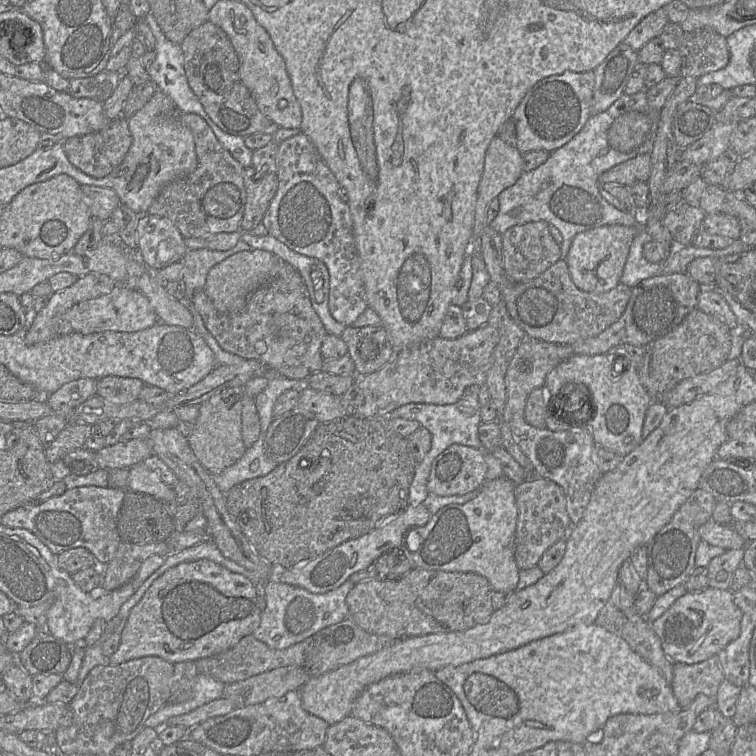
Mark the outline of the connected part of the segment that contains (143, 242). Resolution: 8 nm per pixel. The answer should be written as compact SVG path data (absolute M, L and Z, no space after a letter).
M149 213L139 214L137 241L143 261L154 271L181 259L188 250L185 238L168 218Z

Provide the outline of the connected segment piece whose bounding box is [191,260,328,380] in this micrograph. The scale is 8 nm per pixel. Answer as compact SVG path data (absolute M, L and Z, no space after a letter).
M278 260L270 272L270 278L248 296L245 308L238 314L218 312L204 290L196 292L191 298L191 303L223 350L244 359L257 360L275 375L289 379L307 380L311 375L323 370L321 347L328 332L312 306L300 273L284 260Z

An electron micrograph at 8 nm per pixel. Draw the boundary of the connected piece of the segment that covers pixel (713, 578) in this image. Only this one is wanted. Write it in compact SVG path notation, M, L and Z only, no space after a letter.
M729 549L713 558L708 568L708 586L729 590L735 570L743 563L745 549Z

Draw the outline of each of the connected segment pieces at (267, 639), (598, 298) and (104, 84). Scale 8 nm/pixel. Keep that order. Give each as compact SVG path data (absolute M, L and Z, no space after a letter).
M272 578L259 587L258 606L262 610L262 616L259 626L251 635L277 650L299 643L349 616L346 598L354 585L348 579L336 589L317 594Z
M488 224L479 244L490 280L499 286L508 313L530 339L572 345L599 335L618 321L626 309L631 288L621 282L602 294L582 291L573 283L567 263L562 259L528 282L515 282L507 277L504 269L502 235Z
M104 70L92 77L69 79L67 93L74 98L90 98L104 103L116 90L122 73Z

